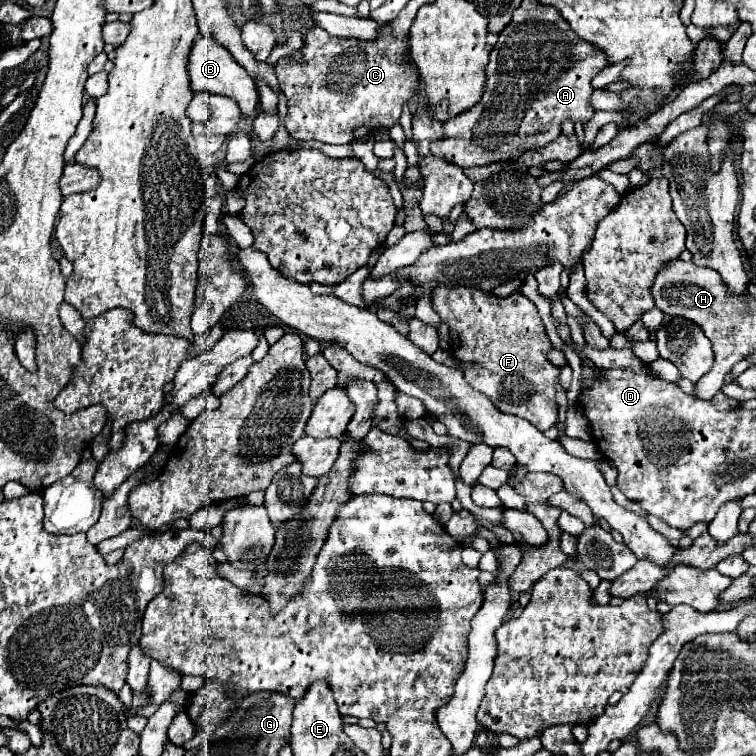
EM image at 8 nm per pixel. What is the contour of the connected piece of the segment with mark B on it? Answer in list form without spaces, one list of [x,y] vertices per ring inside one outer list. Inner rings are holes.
[[[196,36],[194,44],[190,48],[190,54],[188,54],[188,76],[190,76],[190,88],[194,92],[206,90],[212,94],[230,96],[238,102],[244,116],[256,114],[258,92],[256,92],[256,84],[254,84],[252,76],[248,72],[244,72],[244,68],[240,68],[240,64],[236,64],[236,60],[232,60],[232,54],[228,54],[224,46],[220,46],[216,40],[212,40],[212,36]]]

